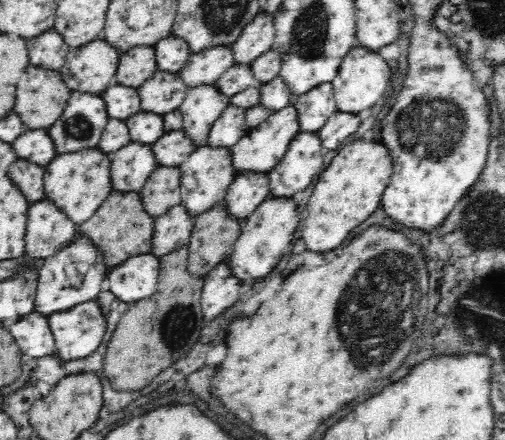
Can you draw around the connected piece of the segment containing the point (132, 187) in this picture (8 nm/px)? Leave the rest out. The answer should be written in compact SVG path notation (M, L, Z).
M128 144L114 152L110 162L110 184L116 192L138 192L152 170L156 168L156 160L148 146Z

